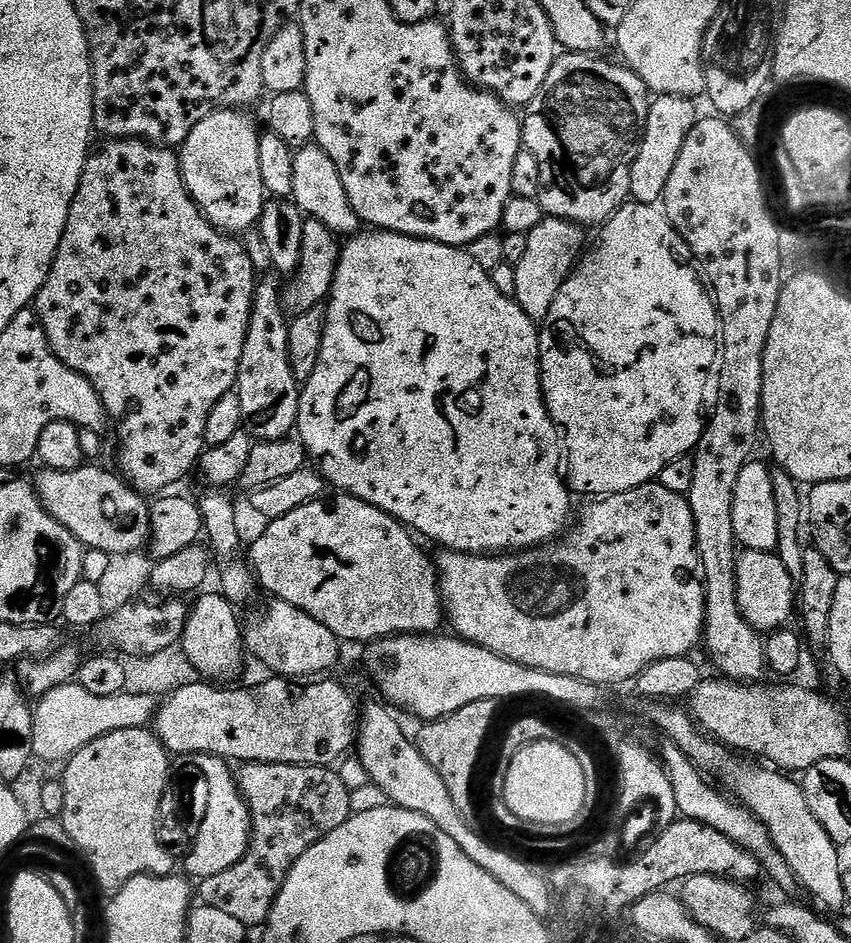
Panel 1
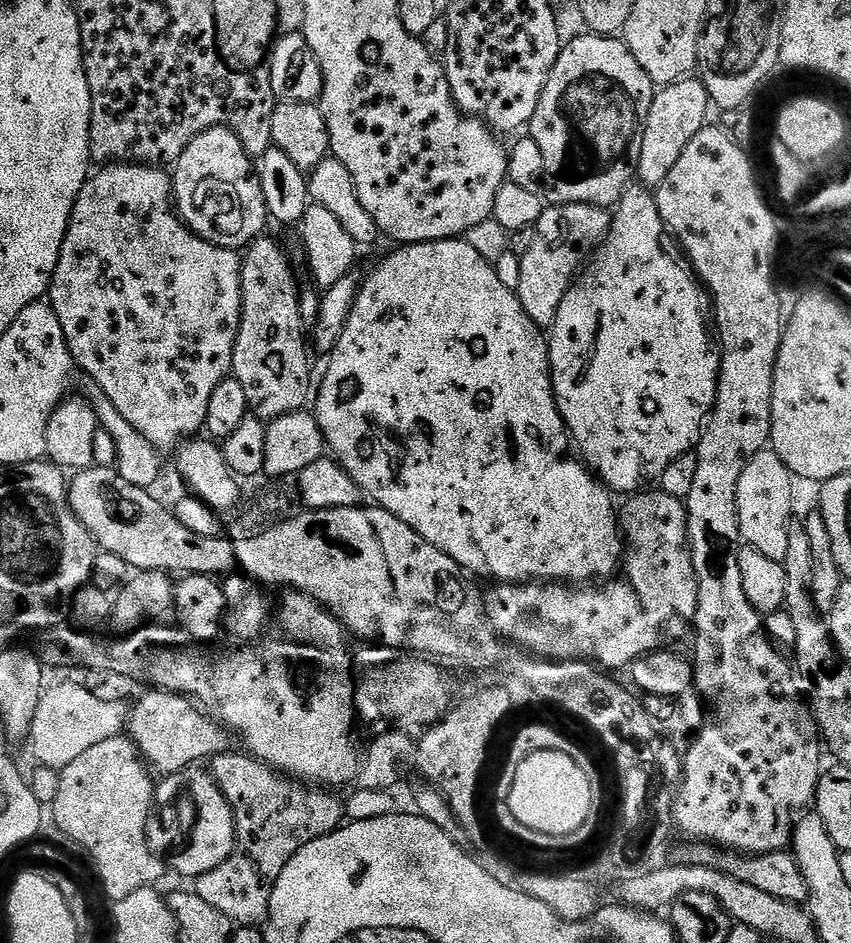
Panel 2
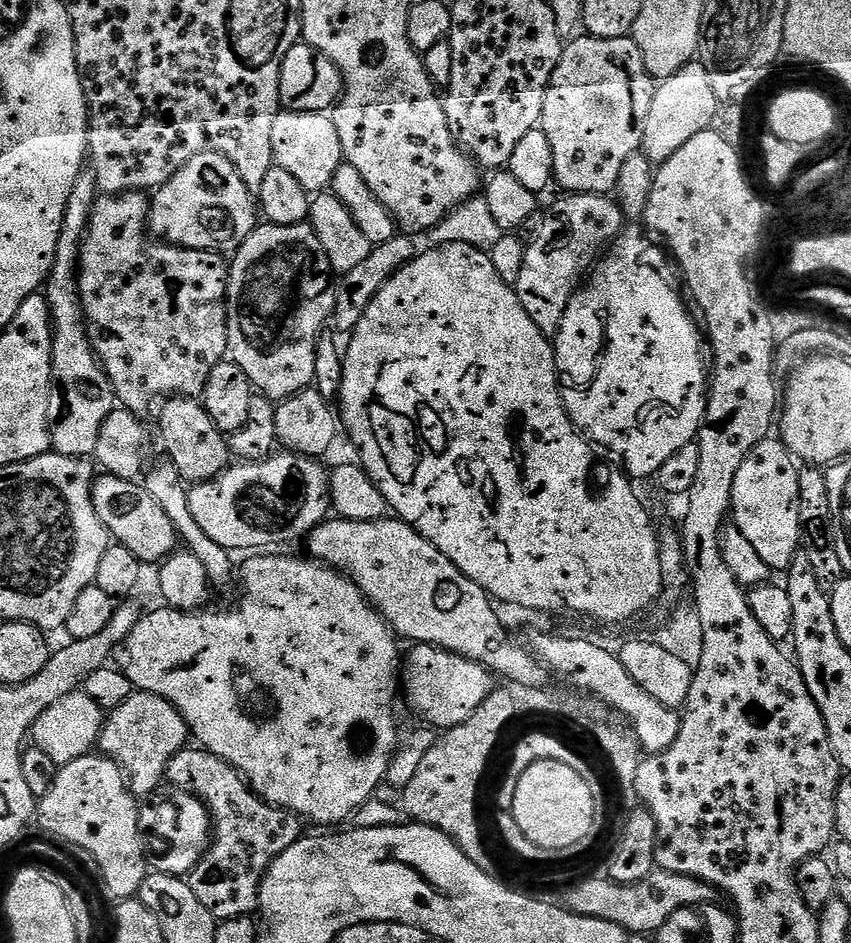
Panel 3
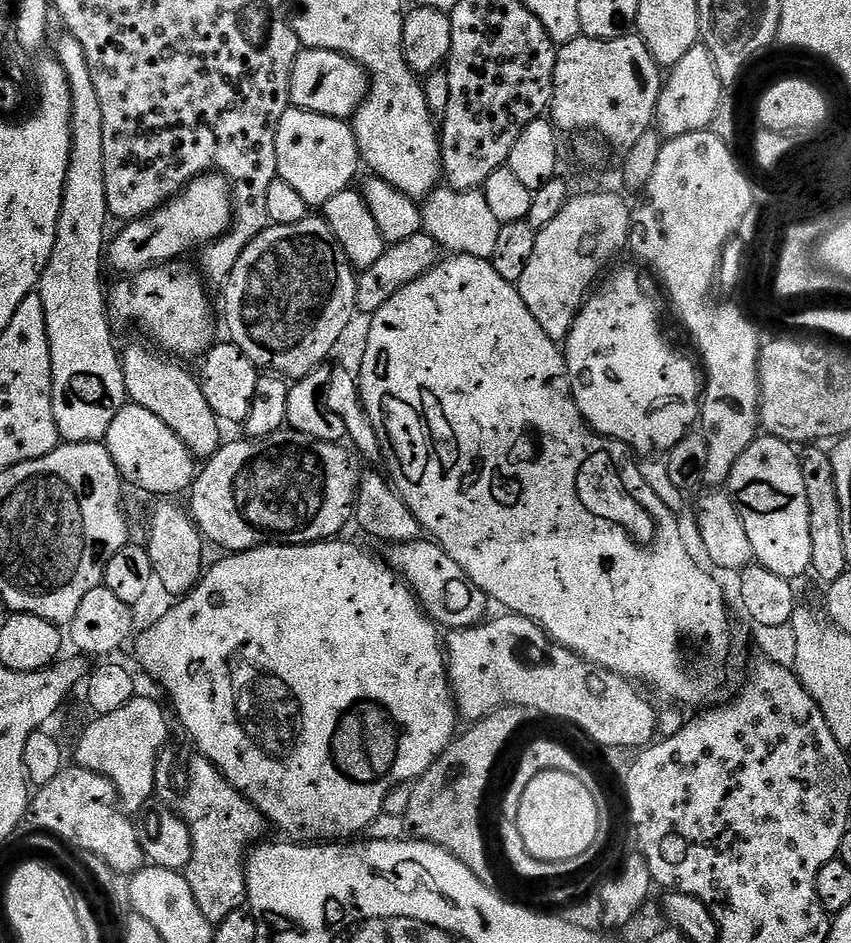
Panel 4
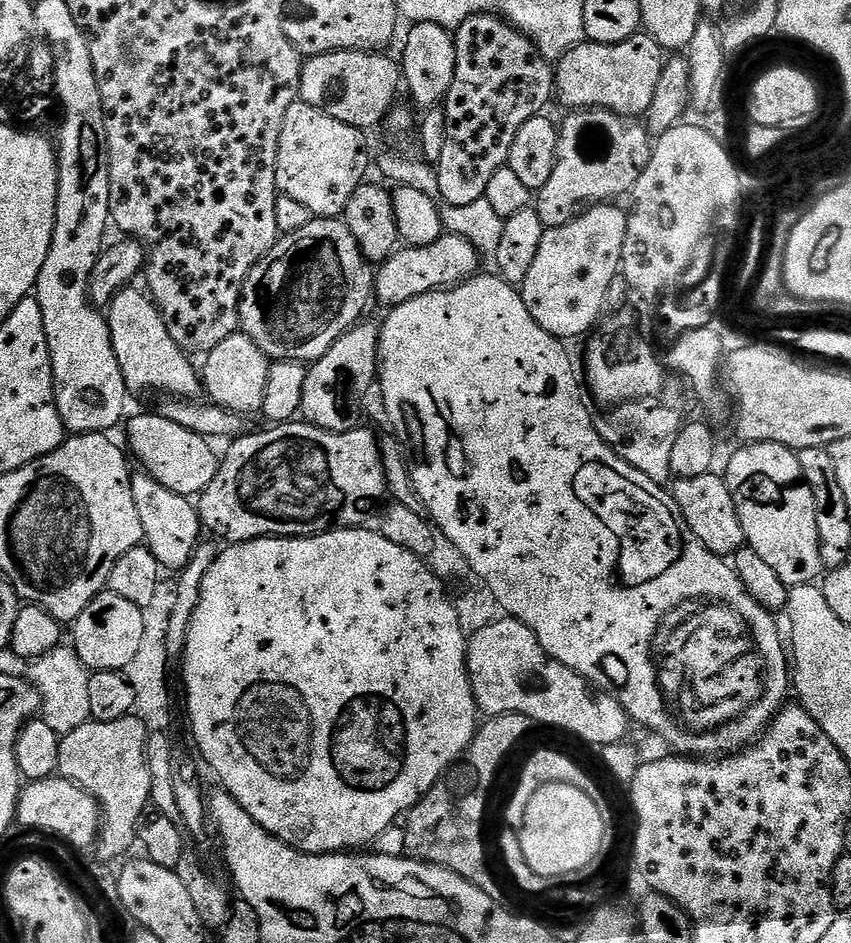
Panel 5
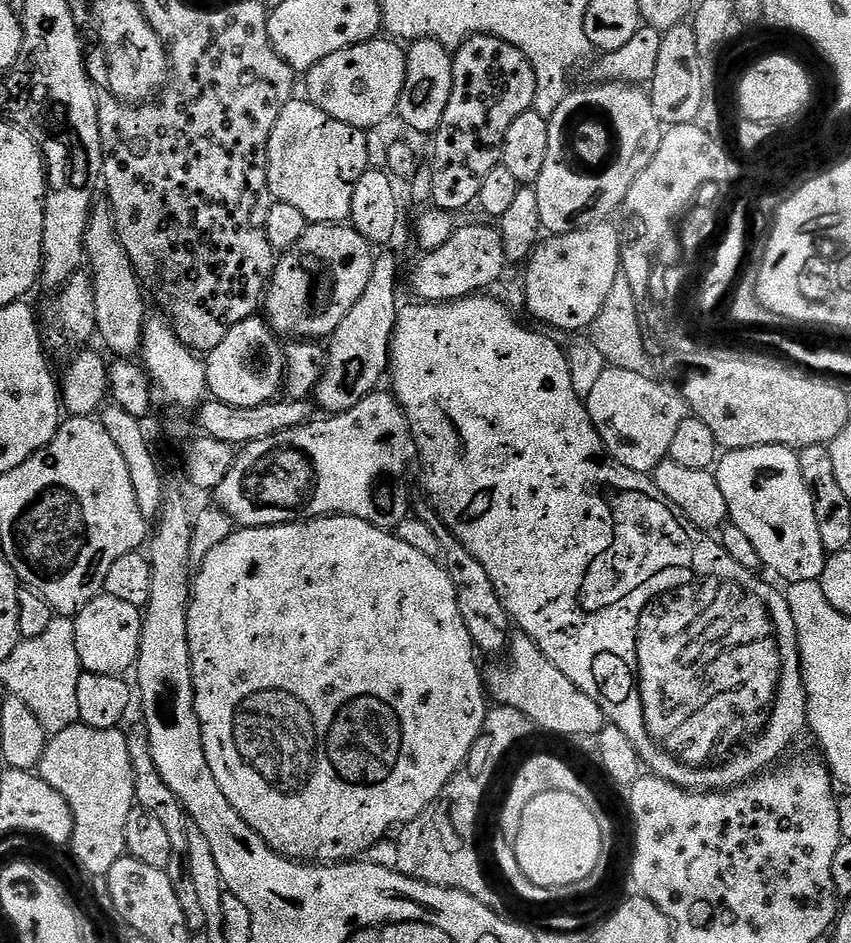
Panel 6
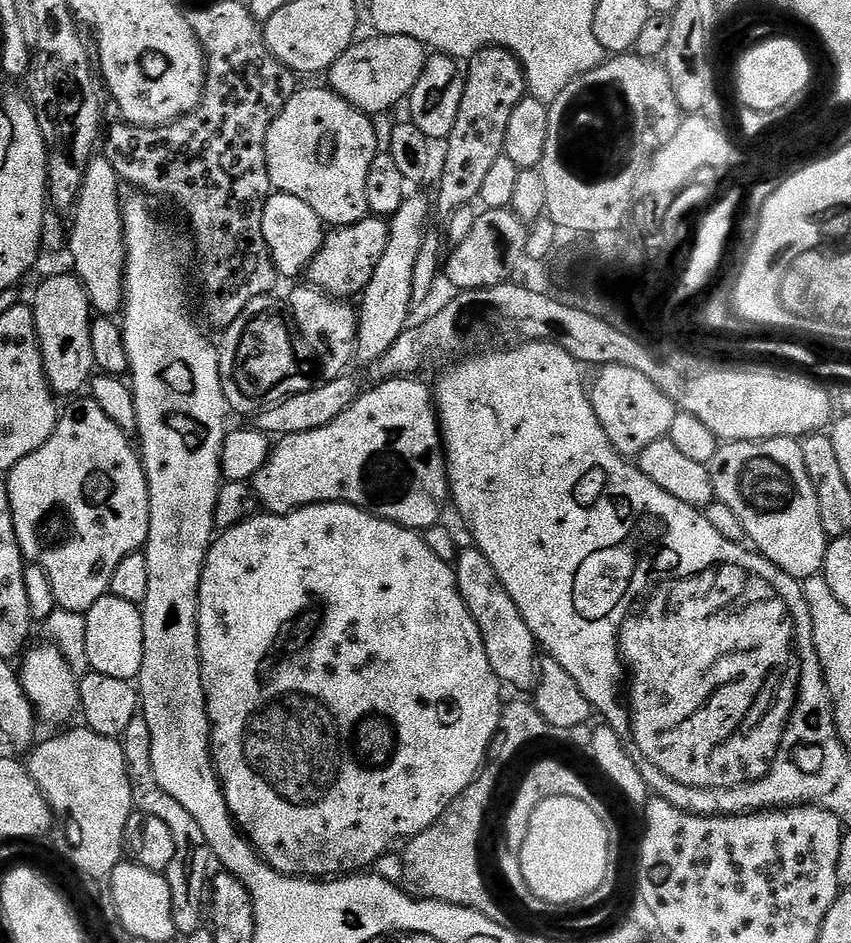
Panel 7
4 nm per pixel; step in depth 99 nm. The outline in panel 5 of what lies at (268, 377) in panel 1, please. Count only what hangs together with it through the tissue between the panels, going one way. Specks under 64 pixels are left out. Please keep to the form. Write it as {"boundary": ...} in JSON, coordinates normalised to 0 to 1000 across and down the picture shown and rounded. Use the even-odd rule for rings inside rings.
{"boundary":[[[368,231],[363,238],[355,240],[355,244],[333,247],[320,264],[302,278],[296,290],[289,295],[287,311],[282,317],[282,348],[286,355],[293,356],[298,363],[298,367],[303,367],[303,371],[308,371],[308,375],[315,378],[316,383],[370,384],[376,382],[378,375],[383,375],[383,371],[388,371],[388,367],[392,367],[392,363],[397,363],[397,358],[403,356],[410,348],[415,347],[427,336],[423,334],[431,329],[432,321],[436,323],[438,318],[439,284],[425,269],[421,257],[416,257],[416,248],[411,248],[411,244],[404,239],[403,232]]]}

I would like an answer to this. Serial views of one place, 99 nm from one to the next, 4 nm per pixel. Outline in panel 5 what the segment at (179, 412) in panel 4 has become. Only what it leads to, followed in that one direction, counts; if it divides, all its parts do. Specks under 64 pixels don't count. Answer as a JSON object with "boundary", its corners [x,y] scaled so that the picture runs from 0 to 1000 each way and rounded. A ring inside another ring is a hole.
{"boundary":[[[152,303],[141,309],[125,327],[125,338],[129,346],[129,363],[134,367],[134,380],[143,392],[146,408],[152,417],[169,416],[180,411],[183,418],[196,418],[213,422],[230,422],[237,416],[237,399],[224,386],[222,374],[215,373],[200,358],[195,341],[173,309]]]}

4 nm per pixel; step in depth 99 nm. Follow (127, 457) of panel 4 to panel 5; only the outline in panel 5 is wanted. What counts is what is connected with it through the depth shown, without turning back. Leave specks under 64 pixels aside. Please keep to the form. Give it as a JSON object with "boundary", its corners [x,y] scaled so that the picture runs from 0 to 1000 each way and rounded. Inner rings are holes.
{"boundary":[[[182,437],[165,439],[149,446],[150,472],[154,483],[162,486],[165,494],[174,499],[183,510],[203,520],[210,526],[231,527],[255,505],[257,483],[249,477],[241,463],[219,456],[197,443],[190,443]]]}

